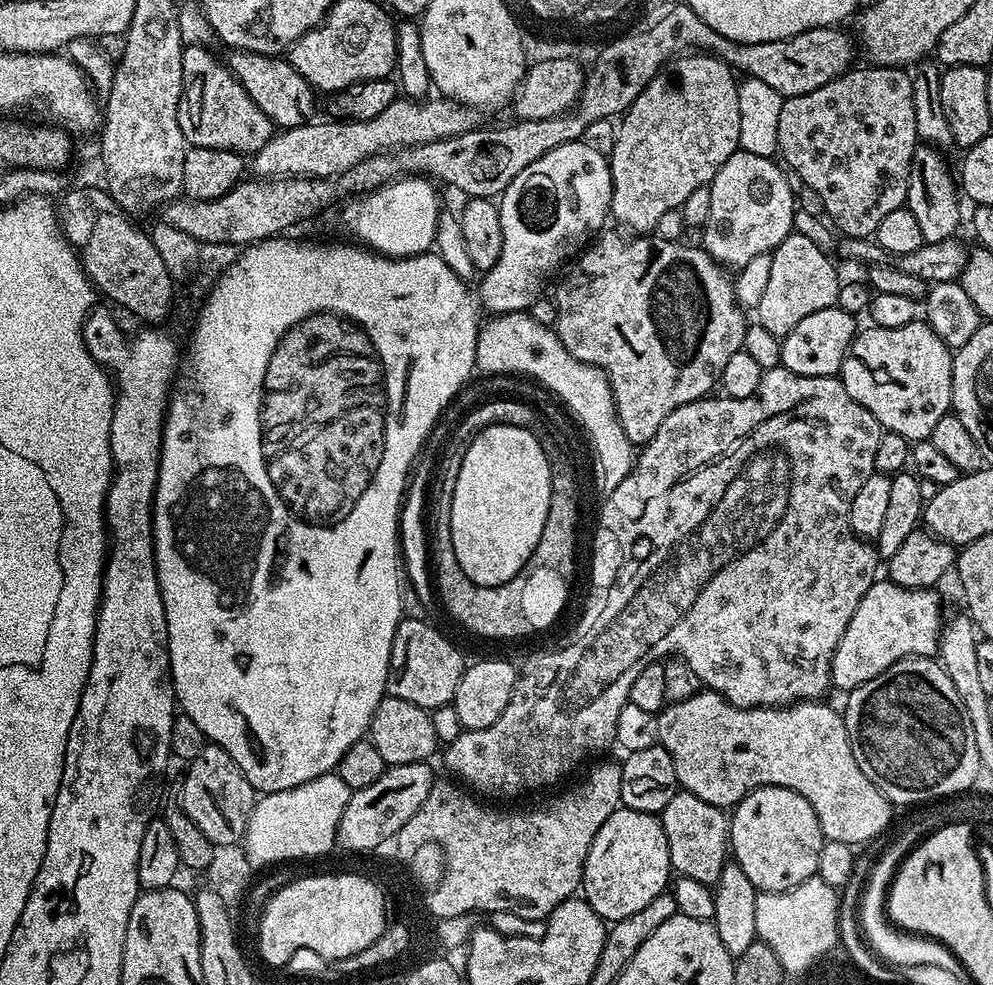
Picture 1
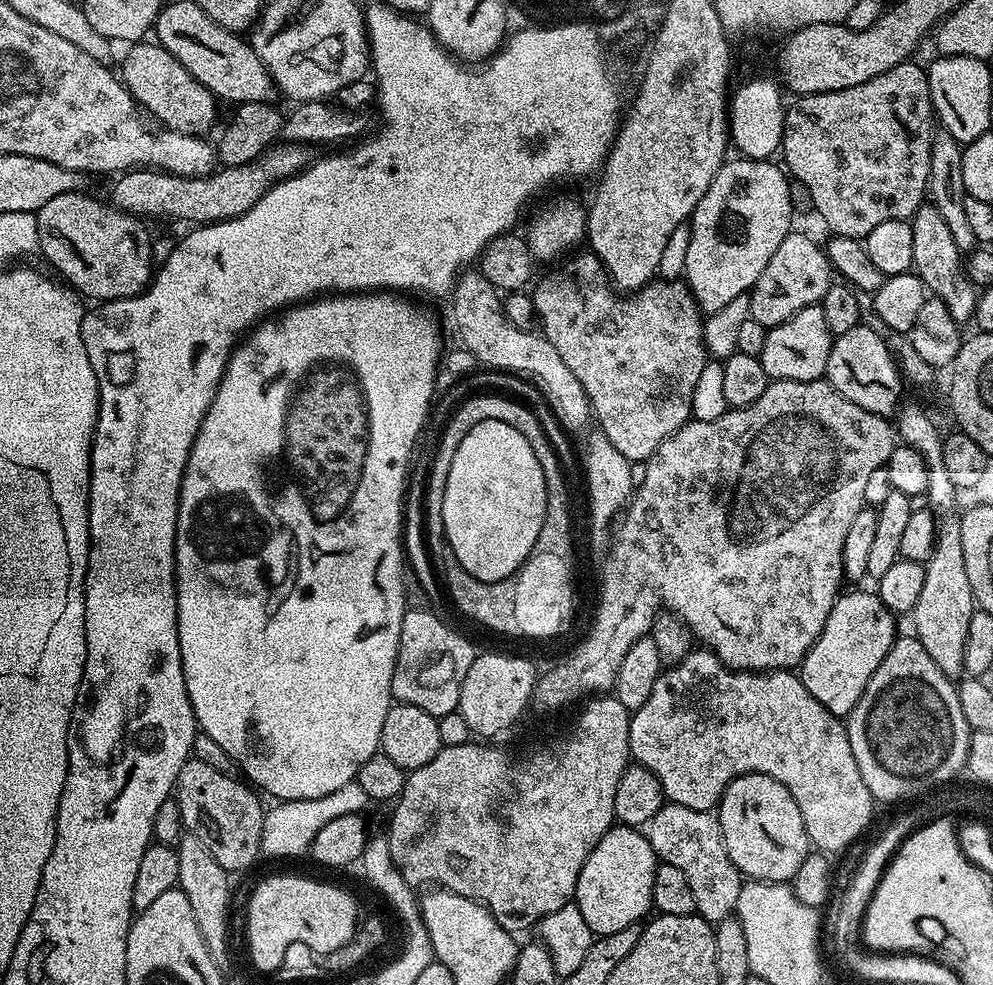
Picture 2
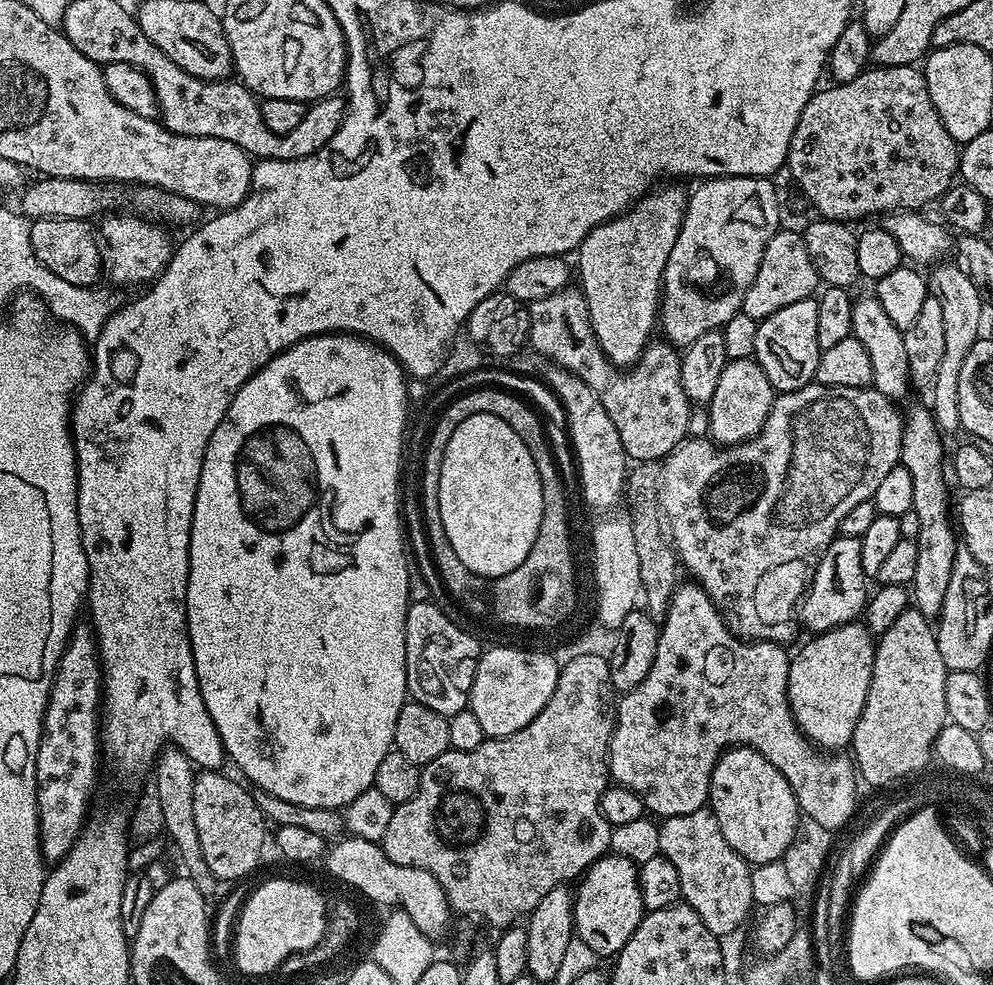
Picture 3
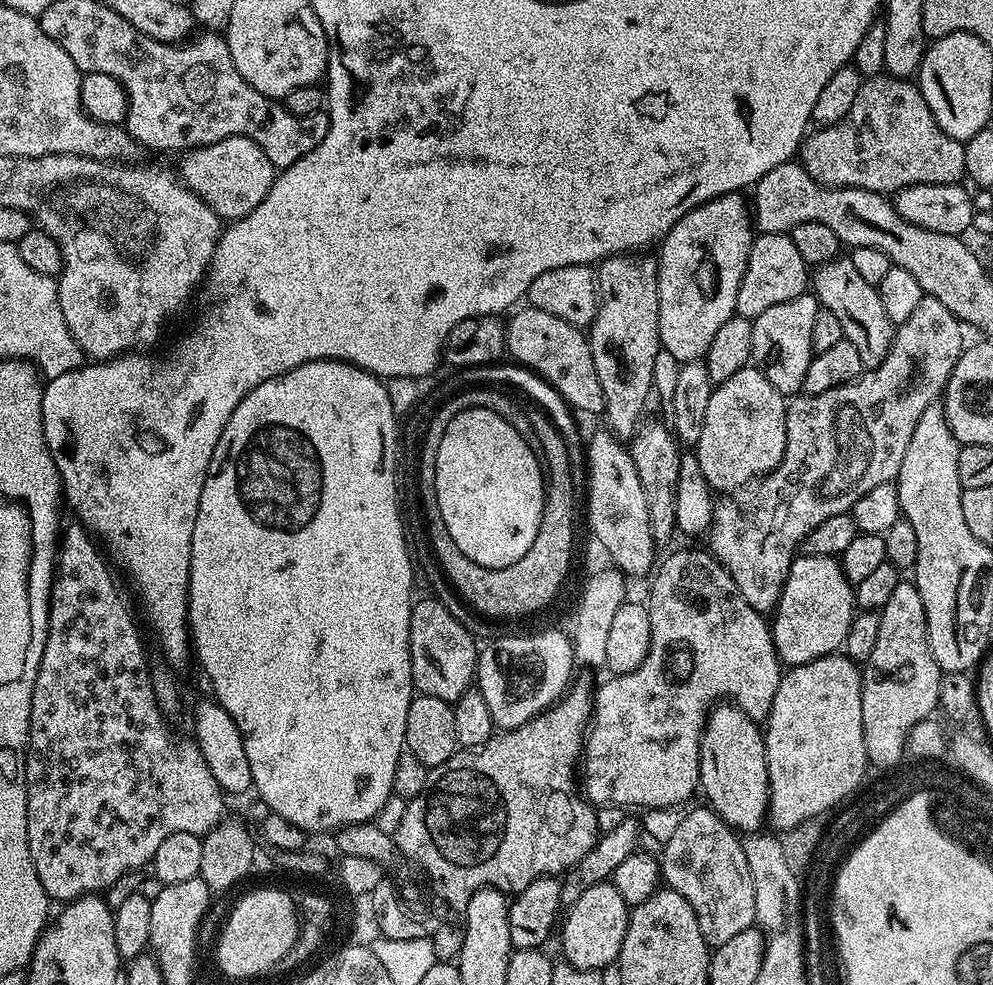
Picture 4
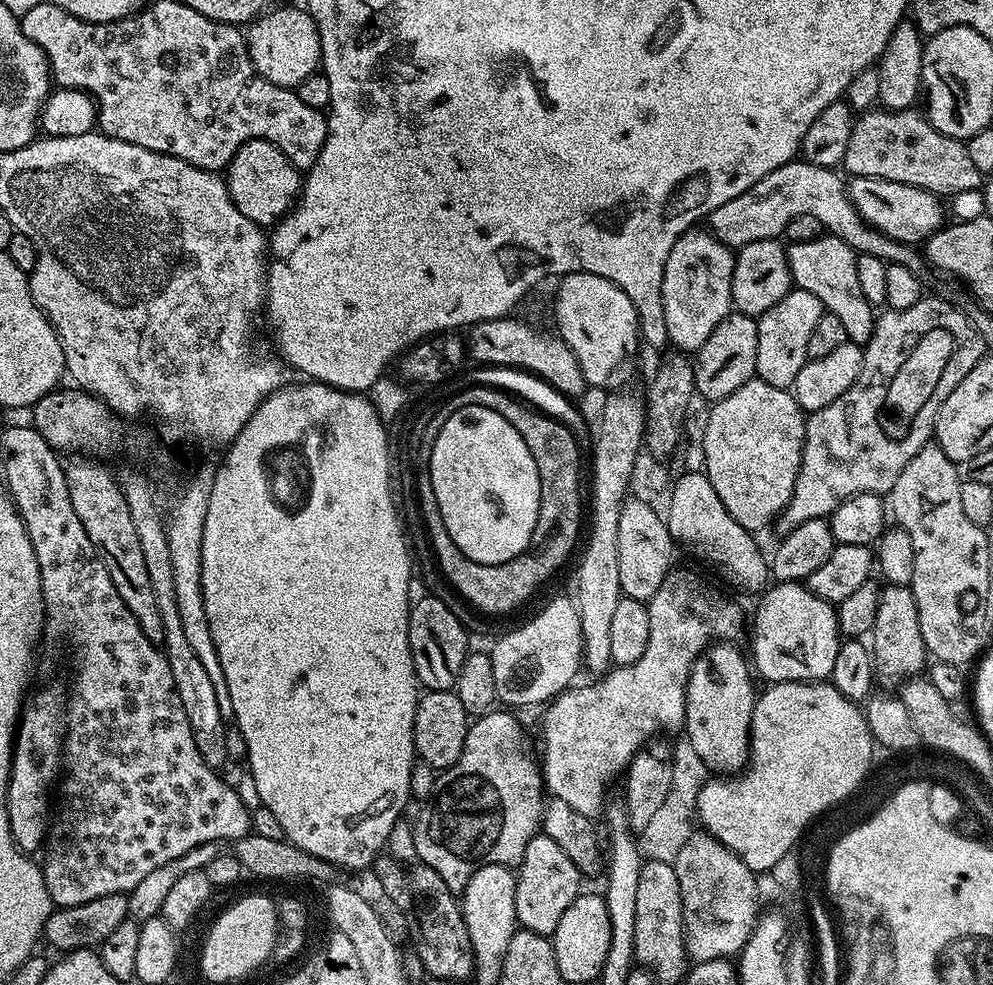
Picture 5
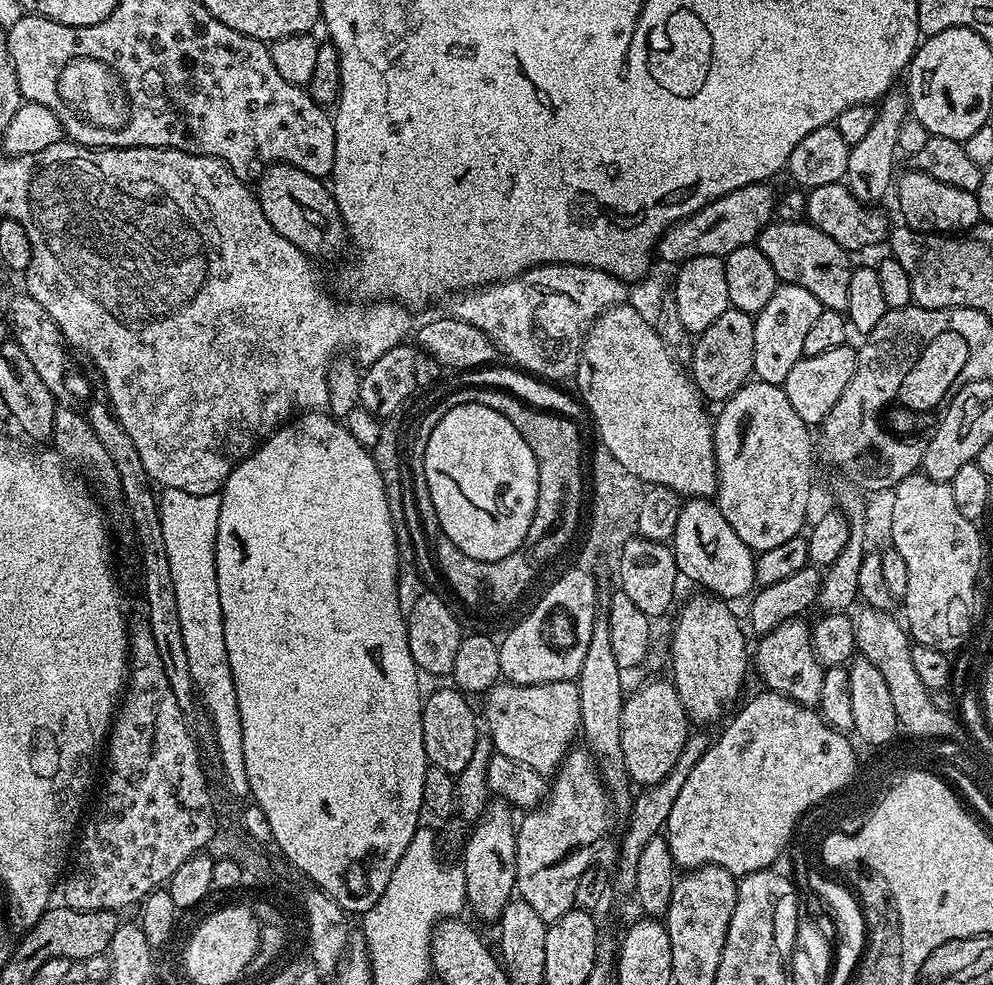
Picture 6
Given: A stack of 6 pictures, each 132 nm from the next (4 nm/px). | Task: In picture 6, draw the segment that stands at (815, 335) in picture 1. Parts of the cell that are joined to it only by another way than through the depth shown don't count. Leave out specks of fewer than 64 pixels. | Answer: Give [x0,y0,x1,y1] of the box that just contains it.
[752,283,820,385]

